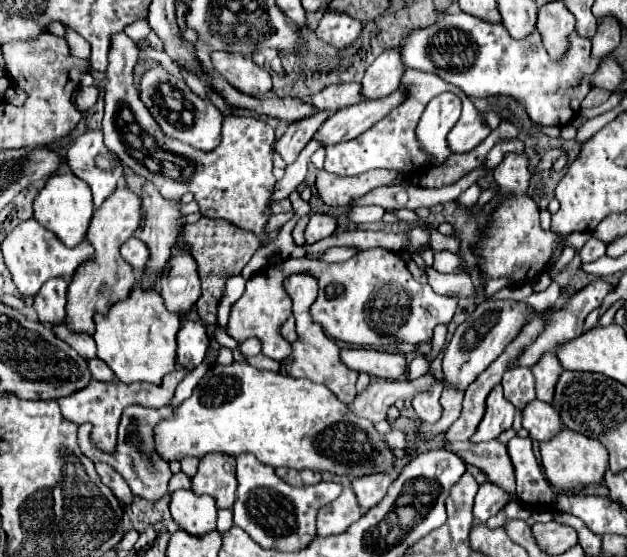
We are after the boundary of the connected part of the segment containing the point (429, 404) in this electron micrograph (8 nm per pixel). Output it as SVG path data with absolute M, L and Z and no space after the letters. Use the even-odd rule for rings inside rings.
M438 382L432 390L418 394L412 400L412 406L418 414L420 420L428 422L428 424L436 424L442 416L442 406L440 406L440 392L442 392L442 382Z

